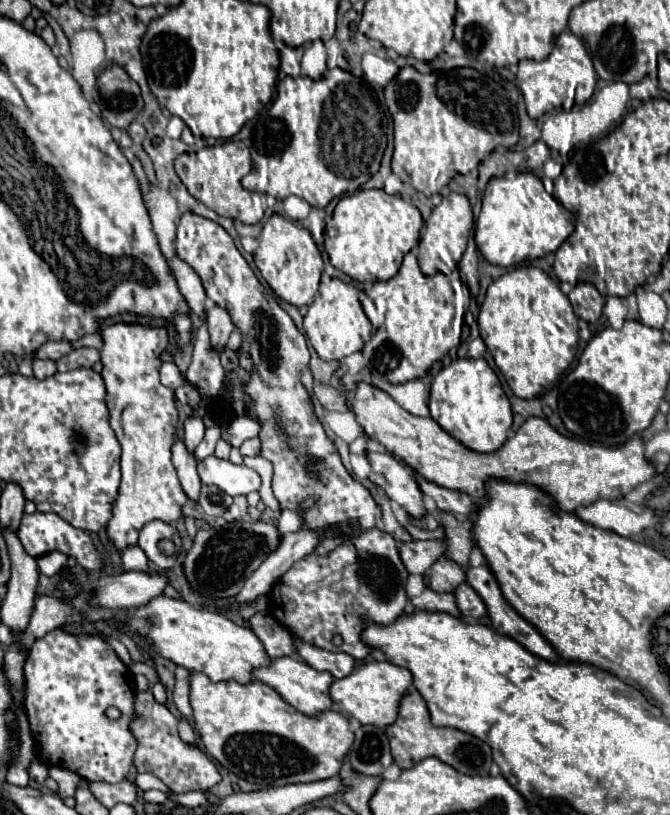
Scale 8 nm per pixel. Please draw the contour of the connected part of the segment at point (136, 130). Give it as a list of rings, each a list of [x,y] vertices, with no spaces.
[[[130,123],[130,127],[128,127],[128,135],[132,137],[132,141],[134,141],[134,145],[136,147],[140,147],[140,143],[144,141],[144,137],[146,137],[146,129],[140,125],[140,123]]]

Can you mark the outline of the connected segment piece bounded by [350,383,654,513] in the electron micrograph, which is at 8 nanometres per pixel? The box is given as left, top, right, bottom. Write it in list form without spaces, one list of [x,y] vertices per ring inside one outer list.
[[[360,383],[354,391],[350,409],[364,435],[378,441],[390,455],[398,457],[426,481],[466,493],[472,499],[486,499],[486,481],[502,479],[508,483],[540,487],[562,511],[572,513],[576,507],[588,505],[596,499],[620,499],[624,493],[654,475],[654,467],[644,457],[644,443],[640,437],[632,437],[624,447],[612,449],[568,439],[546,419],[530,417],[498,451],[476,453],[440,429],[432,417],[416,417],[408,413],[386,391],[374,385]]]

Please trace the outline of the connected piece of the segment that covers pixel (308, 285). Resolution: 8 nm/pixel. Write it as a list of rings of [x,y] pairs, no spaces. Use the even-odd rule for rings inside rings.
[[[272,215],[266,221],[260,235],[260,247],[254,253],[254,263],[280,299],[296,307],[310,305],[314,301],[322,275],[322,255],[310,233],[294,221],[288,221],[282,215]]]

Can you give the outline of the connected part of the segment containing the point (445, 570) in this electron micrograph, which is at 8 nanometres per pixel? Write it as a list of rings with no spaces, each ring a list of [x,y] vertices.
[[[440,557],[428,571],[428,587],[438,593],[452,593],[464,579],[464,569],[448,557]]]

